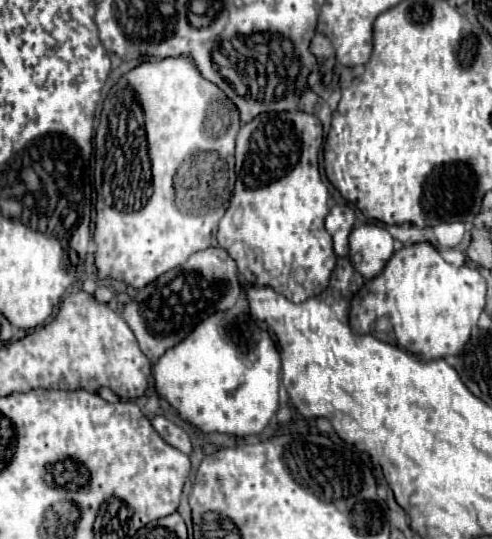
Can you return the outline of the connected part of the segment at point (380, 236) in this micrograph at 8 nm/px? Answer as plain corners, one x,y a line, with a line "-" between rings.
362,224
350,236
352,266
364,278
376,278
394,254
394,240
390,232
376,224

